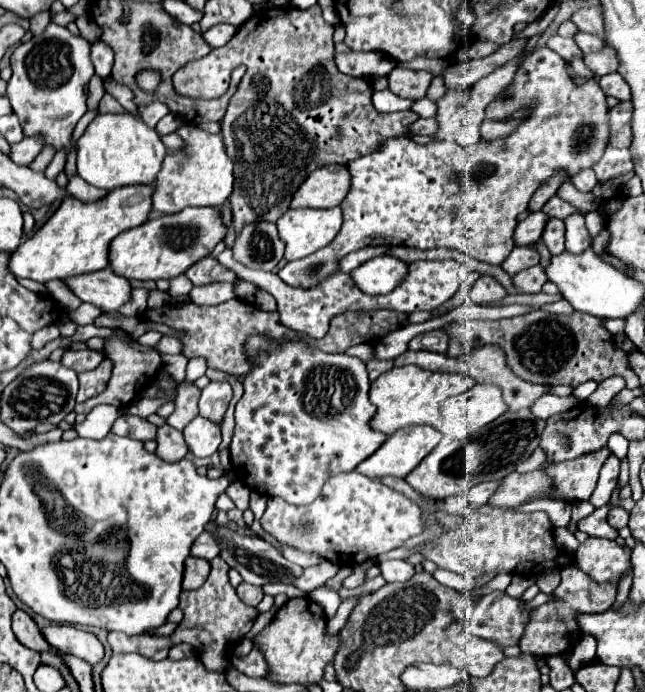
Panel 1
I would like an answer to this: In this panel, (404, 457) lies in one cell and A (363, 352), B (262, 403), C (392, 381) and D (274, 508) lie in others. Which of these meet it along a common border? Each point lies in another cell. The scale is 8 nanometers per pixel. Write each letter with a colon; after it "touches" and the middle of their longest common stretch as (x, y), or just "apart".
A: apart
B: touches (371, 454)
C: touches (408, 426)
D: touches (365, 475)

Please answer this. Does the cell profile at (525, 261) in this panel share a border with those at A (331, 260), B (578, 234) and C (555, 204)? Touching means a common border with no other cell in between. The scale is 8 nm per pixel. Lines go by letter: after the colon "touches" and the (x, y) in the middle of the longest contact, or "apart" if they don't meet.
A: touches (507, 255)
B: apart
C: apart

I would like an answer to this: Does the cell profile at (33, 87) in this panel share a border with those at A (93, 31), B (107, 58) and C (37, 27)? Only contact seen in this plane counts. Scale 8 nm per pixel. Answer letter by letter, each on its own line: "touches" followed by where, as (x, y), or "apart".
A: touches (85, 39)
B: touches (91, 59)
C: touches (43, 31)

